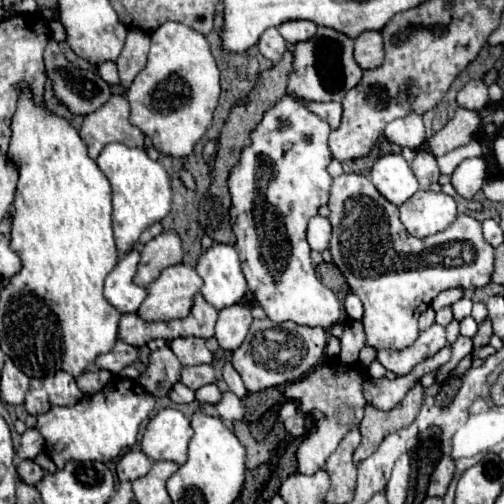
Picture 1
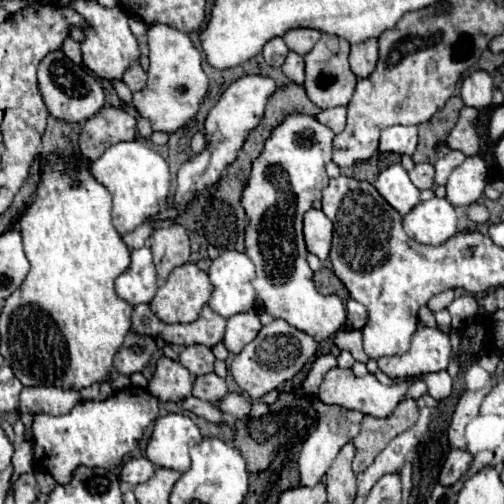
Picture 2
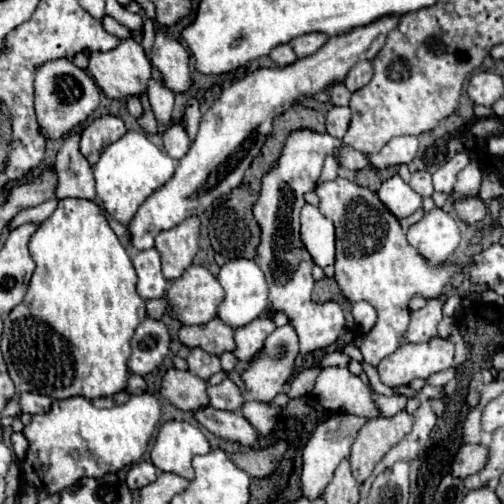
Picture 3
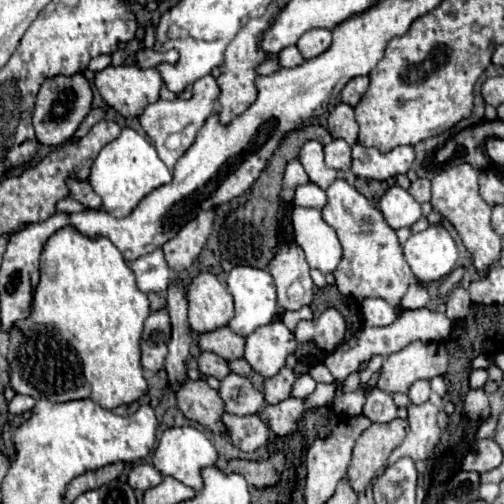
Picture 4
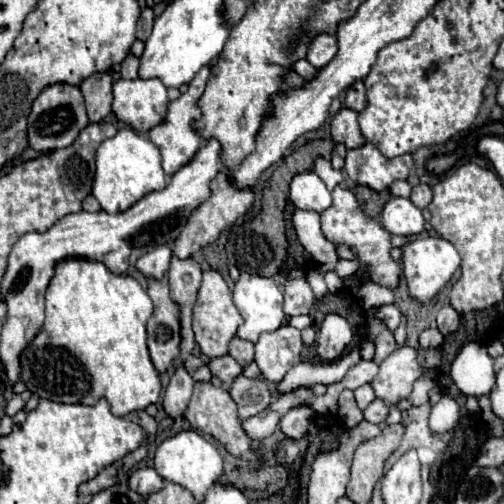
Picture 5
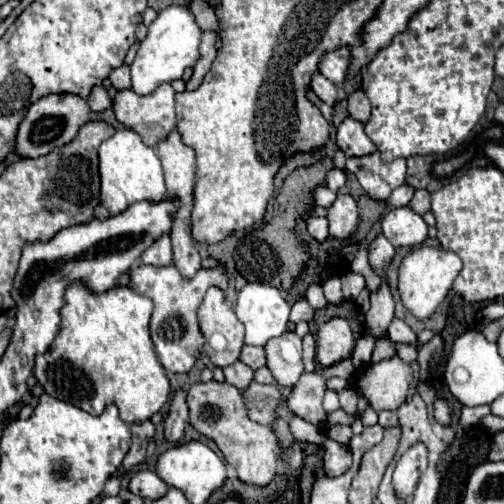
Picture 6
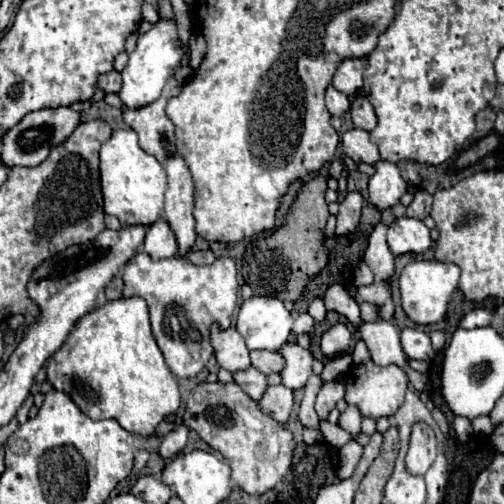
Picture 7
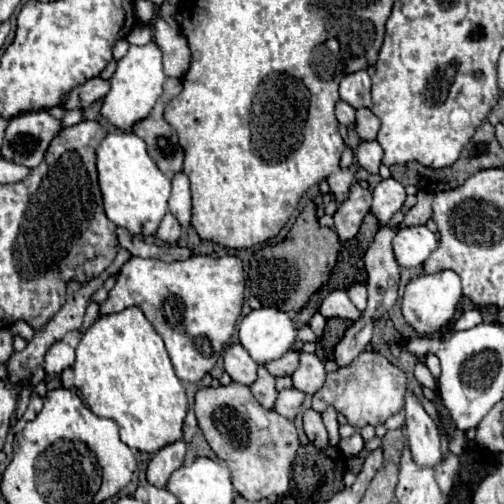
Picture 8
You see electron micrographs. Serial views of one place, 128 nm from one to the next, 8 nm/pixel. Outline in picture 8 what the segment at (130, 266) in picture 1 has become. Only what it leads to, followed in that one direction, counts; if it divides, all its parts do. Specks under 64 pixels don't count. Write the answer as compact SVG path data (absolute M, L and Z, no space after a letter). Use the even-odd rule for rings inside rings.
M168 212L168 214L164 216L164 220L162 220L156 236L158 236L162 242L166 242L166 244L176 244L178 238L180 238L180 234L182 234L180 222L174 218L174 214Z

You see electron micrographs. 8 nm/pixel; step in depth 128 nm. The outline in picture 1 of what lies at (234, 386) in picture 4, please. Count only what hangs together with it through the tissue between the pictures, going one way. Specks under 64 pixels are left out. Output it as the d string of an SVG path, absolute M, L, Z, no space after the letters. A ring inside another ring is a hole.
M200 364L200 366L188 366L182 370L182 384L188 386L190 390L198 390L206 384L216 384L216 374L210 364Z

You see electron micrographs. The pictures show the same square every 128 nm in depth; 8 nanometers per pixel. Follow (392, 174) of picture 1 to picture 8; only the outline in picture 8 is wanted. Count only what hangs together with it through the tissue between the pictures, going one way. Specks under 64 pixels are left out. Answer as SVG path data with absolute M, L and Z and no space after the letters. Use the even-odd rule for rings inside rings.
M426 226L404 228L394 238L394 256L402 268L416 268L436 250L436 236Z

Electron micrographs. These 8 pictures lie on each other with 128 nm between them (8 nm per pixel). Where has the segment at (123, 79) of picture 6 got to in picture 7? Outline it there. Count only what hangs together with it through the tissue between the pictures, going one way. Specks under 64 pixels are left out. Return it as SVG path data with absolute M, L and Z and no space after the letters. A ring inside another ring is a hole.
M116 70L100 76L100 80L98 80L98 90L102 90L104 94L118 92L120 86L122 86L122 78L120 78L120 72L116 72Z

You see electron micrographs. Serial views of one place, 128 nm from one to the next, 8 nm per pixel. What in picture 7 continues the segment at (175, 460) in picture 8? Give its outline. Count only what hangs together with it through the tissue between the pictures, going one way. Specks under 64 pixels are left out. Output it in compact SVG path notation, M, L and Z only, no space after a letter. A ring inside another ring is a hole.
M180 424L174 432L170 432L170 434L164 436L164 440L162 440L160 448L158 448L160 456L166 458L166 460L170 460L172 456L180 454L184 450L184 446L186 446L186 440L188 440L188 428L184 424Z

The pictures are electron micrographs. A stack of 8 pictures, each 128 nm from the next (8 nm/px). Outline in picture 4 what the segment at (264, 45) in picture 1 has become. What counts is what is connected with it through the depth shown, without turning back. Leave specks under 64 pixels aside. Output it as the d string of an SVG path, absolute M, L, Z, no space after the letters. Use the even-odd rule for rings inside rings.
M296 46L284 48L284 50L278 54L278 58L280 58L280 64L282 64L284 68L294 68L294 66L300 66L300 64L304 62L304 58L302 58L302 54L300 54L300 50L298 50Z

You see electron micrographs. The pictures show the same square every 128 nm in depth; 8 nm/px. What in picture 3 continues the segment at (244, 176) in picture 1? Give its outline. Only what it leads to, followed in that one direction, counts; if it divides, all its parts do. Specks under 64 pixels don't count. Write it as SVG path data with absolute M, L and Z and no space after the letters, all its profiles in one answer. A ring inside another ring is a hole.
M312 130L292 132L286 140L278 166L264 176L260 198L254 204L254 216L262 228L262 242L258 246L256 258L262 260L262 268L270 288L268 300L274 310L282 310L290 318L290 324L294 326L299 338L299 355L302 360L309 352L332 346L344 328L344 314L336 302L324 302L324 304L312 302L311 296L315 284L312 276L314 262L298 234L300 230L298 214L304 206L302 196L316 188L324 158L328 154L334 154L336 148L338 148L338 164L342 168L362 170L368 166L368 160L362 152L354 150L350 144L342 146L342 140L338 138L332 138L328 134L318 134ZM320 308L336 308L336 320L332 320L332 316L322 316Z

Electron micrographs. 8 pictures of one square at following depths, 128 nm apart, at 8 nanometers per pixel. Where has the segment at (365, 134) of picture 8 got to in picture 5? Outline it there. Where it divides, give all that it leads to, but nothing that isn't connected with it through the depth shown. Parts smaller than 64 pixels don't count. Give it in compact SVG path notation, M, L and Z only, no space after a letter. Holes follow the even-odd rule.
M358 80L354 82L348 92L346 92L346 98L344 98L344 106L354 110L354 112L362 112L366 108L368 100L366 100L366 90L364 90L364 84Z

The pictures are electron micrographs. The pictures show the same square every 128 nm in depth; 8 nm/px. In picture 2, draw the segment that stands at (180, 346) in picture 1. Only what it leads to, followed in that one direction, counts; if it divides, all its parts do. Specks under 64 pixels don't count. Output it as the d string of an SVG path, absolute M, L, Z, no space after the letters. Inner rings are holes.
M200 344L186 346L180 354L180 364L188 368L194 376L204 376L208 372L214 372L214 354L210 348Z

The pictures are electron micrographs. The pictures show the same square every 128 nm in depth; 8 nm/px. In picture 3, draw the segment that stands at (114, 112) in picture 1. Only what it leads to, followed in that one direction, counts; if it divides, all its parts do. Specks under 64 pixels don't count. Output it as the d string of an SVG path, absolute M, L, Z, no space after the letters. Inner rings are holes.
M102 116L96 118L90 126L84 128L82 140L80 140L80 152L82 156L94 166L102 154L102 150L116 142L120 136L126 134L126 126L120 118L116 116Z

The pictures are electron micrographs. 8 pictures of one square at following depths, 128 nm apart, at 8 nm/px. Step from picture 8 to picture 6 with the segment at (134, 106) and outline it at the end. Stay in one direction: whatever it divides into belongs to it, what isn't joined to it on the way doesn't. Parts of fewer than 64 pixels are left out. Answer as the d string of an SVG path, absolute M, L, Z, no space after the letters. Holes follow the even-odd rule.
M168 6L162 12L158 12L156 20L148 26L148 34L140 42L136 58L130 66L130 72L132 72L130 88L140 96L148 96L160 84L182 78L184 70L192 68L200 56L200 52L198 52L200 34L202 34L202 30L198 28L192 14L184 6Z

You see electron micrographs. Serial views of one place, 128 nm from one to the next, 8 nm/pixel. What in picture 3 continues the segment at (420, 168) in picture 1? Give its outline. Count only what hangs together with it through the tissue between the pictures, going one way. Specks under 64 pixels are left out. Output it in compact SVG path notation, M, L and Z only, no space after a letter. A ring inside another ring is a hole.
M414 172L412 180L410 180L410 188L414 192L418 192L422 198L432 196L432 176L428 172Z

